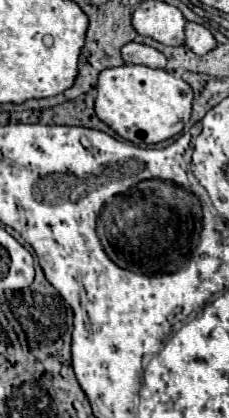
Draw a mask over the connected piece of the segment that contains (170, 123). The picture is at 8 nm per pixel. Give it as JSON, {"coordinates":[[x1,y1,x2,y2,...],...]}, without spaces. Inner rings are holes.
{"coordinates":[[123,64,107,68,97,78,95,114,117,136,133,142,135,146,163,142,183,130,191,116,193,90,191,86,175,78,165,70,153,70,137,64]]}

